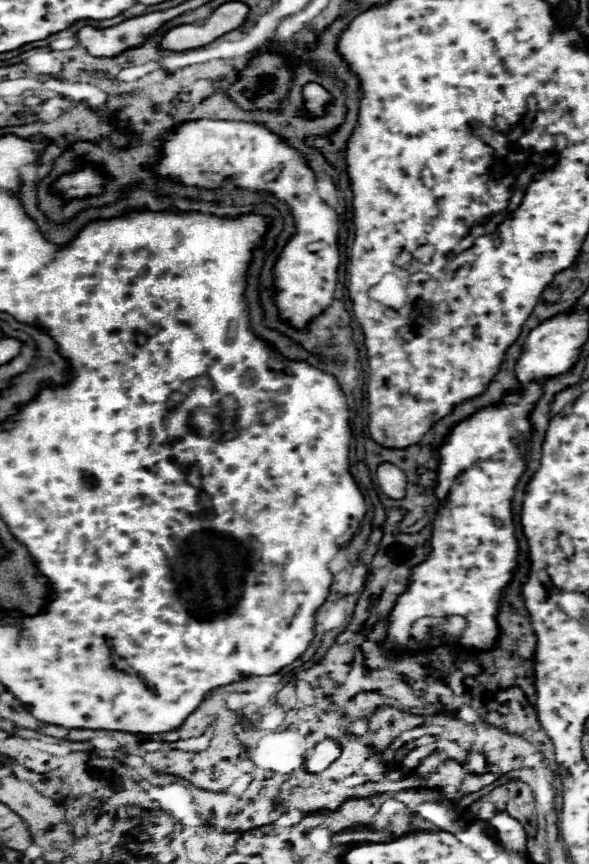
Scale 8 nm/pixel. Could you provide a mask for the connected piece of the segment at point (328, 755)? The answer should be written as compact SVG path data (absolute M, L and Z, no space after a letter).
M324 739L320 741L312 753L308 755L306 759L306 769L312 771L312 773L320 773L324 771L328 765L332 765L342 753L342 747L340 747L340 741L338 739Z

